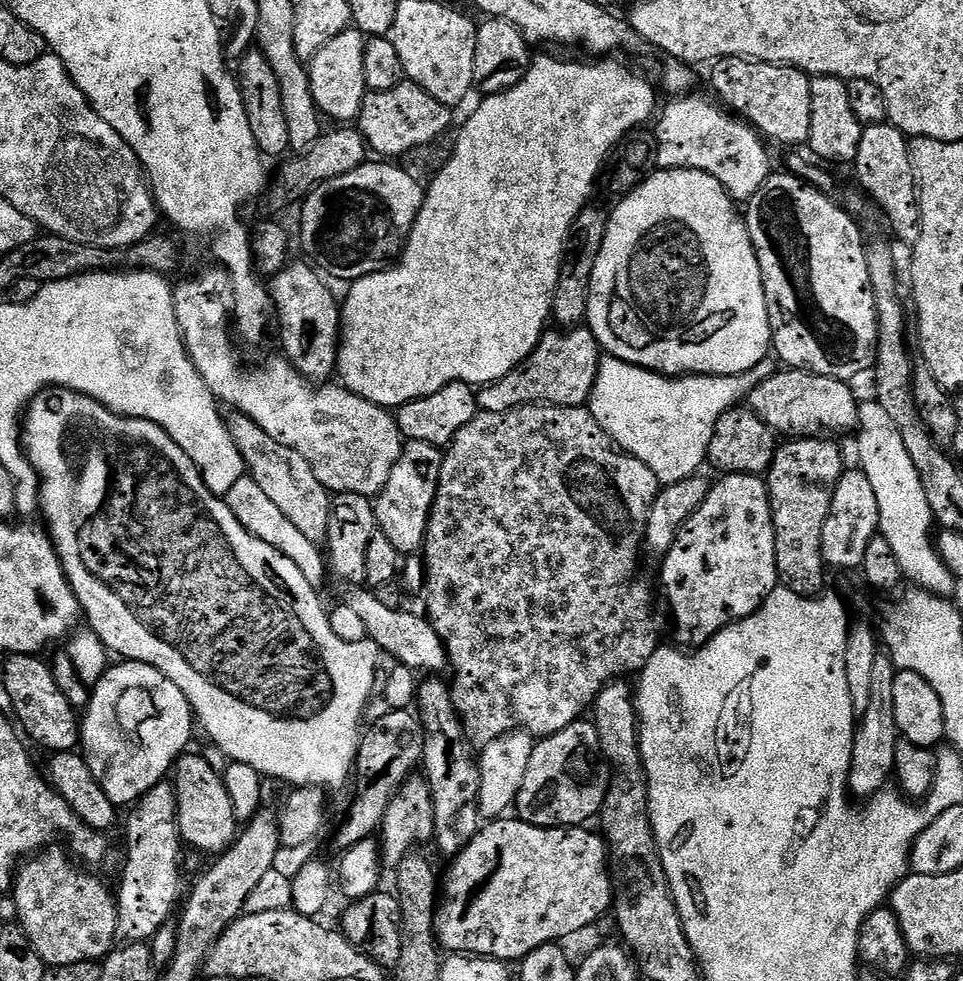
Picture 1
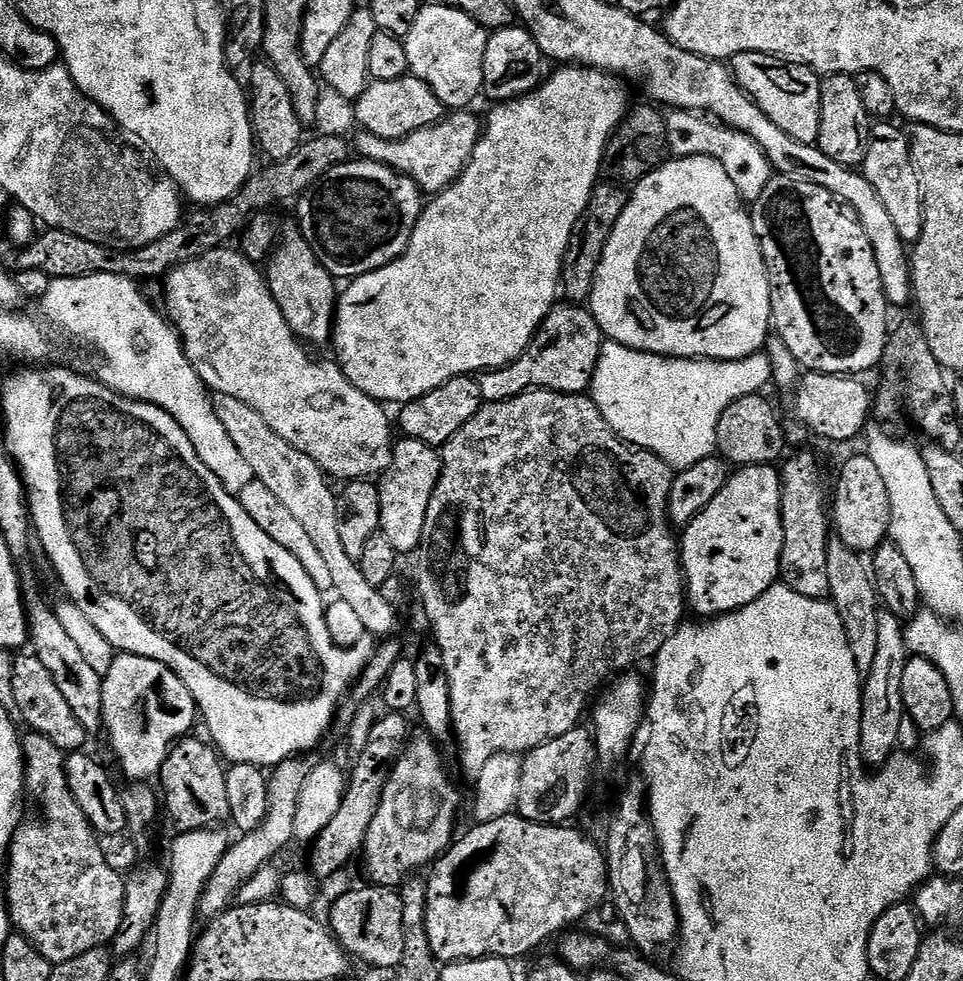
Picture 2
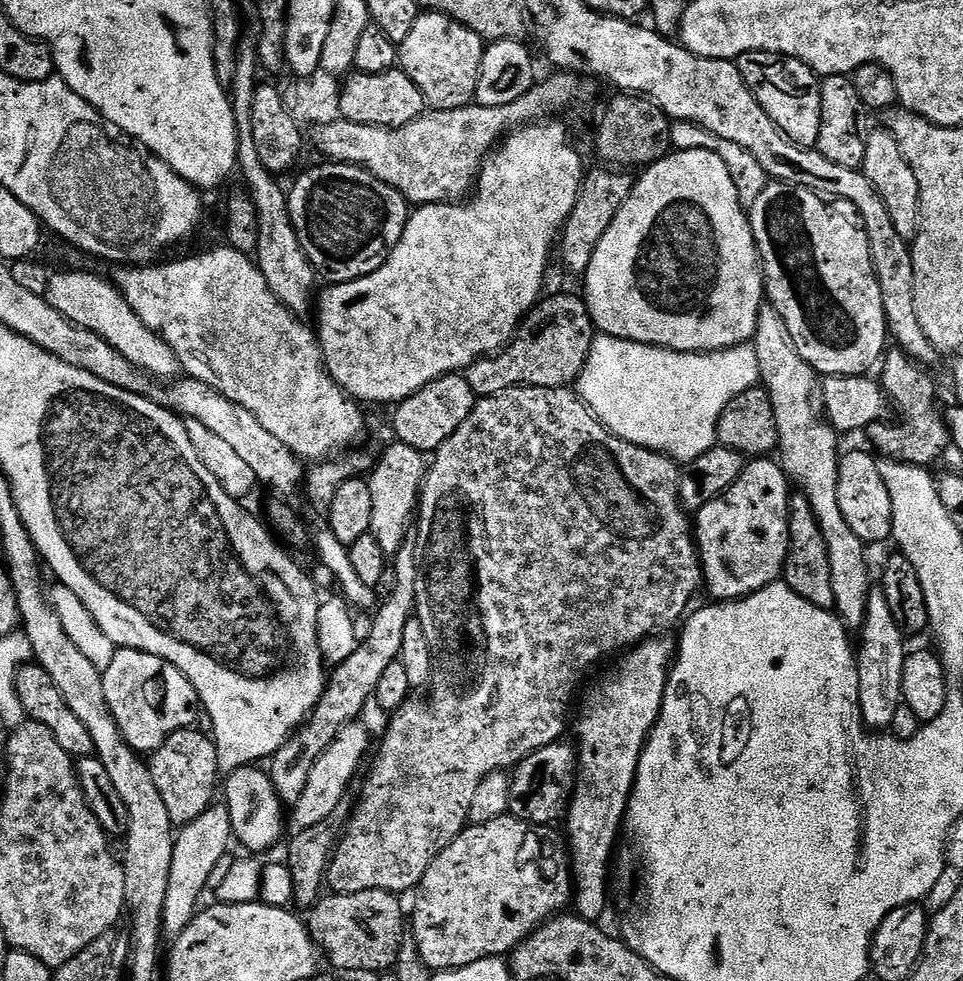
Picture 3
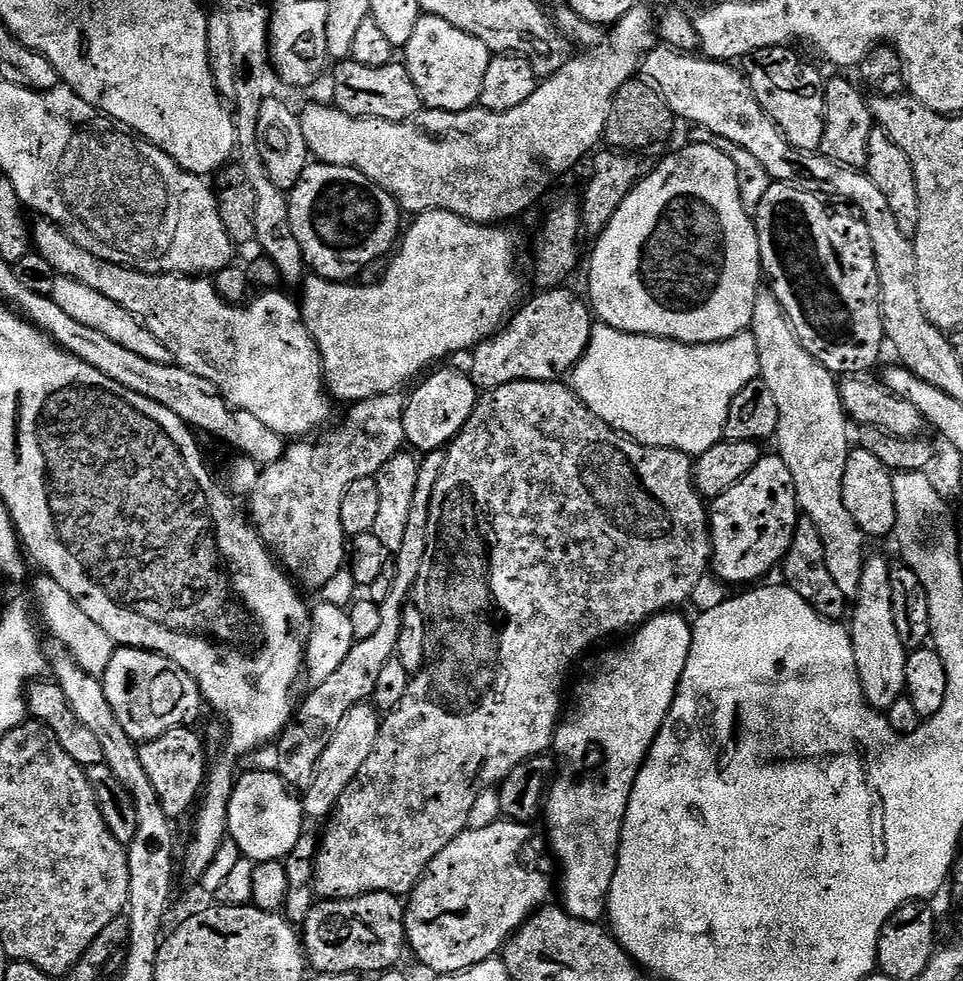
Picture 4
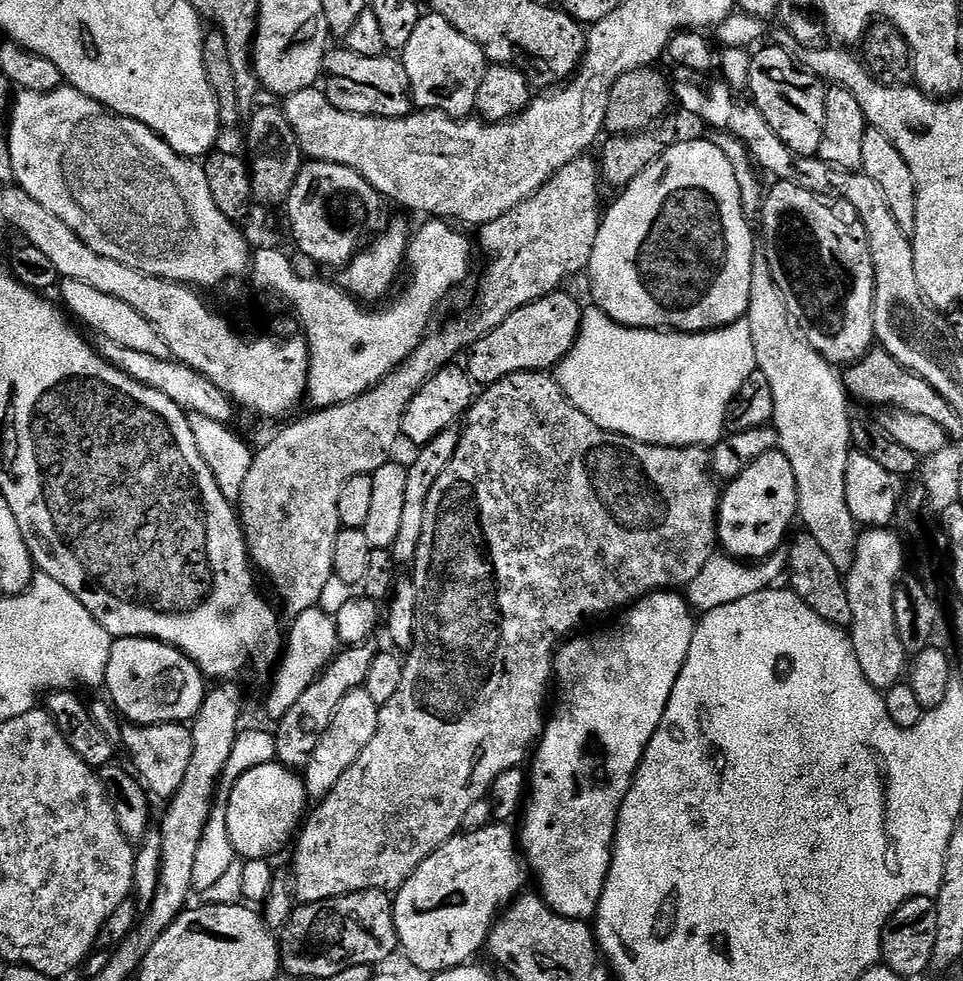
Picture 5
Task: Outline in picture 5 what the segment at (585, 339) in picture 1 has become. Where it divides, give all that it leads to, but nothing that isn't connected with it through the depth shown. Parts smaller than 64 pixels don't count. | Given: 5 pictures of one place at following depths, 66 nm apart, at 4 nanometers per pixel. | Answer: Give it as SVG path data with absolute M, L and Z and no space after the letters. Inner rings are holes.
M568 290L551 292L549 296L514 310L514 314L510 314L502 326L490 330L467 349L468 377L472 379L473 385L487 386L497 384L510 374L555 369L571 354L583 317L582 307Z

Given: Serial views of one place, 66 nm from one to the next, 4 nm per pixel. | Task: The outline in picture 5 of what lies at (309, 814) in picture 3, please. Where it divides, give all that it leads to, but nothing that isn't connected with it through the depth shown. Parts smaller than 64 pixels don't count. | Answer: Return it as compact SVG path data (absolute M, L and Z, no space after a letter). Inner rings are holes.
M364 687L342 698L342 706L338 706L334 714L334 722L330 722L330 730L322 734L322 742L318 742L318 750L314 750L308 767L302 772L302 779L313 801L319 802L326 794L330 794L330 790L338 786L342 774L346 774L346 770L354 766L358 754L362 754L362 750L370 746L370 738L374 738L380 725L380 709L381 705L376 704L374 698L370 698Z

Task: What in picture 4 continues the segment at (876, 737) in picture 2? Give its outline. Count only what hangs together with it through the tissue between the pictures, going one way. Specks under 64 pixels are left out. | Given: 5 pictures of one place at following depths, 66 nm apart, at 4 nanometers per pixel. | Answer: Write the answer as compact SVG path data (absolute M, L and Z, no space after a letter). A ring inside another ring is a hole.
M869 555L864 561L862 583L850 608L850 635L858 678L868 705L877 710L887 710L905 695L906 662L908 652L898 638L894 626L894 598L890 598L890 560L884 556Z

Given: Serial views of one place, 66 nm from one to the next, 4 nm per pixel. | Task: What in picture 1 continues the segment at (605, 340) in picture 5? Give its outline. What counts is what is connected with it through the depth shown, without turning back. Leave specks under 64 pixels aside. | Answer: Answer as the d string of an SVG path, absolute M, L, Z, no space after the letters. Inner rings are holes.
M605 355L592 391L590 411L621 452L638 458L660 479L661 485L682 482L705 467L710 438L722 414L737 407L774 371L771 359L741 376L664 376L616 356Z

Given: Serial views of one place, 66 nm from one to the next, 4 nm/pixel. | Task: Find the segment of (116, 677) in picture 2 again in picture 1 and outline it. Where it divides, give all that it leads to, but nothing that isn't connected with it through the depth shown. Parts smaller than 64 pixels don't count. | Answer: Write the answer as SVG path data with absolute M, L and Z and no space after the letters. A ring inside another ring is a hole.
M137 660L116 662L109 667L108 673L91 689L88 706L83 709L80 726L80 743L84 761L90 766L90 774L106 790L106 798L118 806L135 805L153 786L161 783L164 776L173 771L174 765L185 755L188 743L192 740L194 713L186 694L159 672L154 666Z

